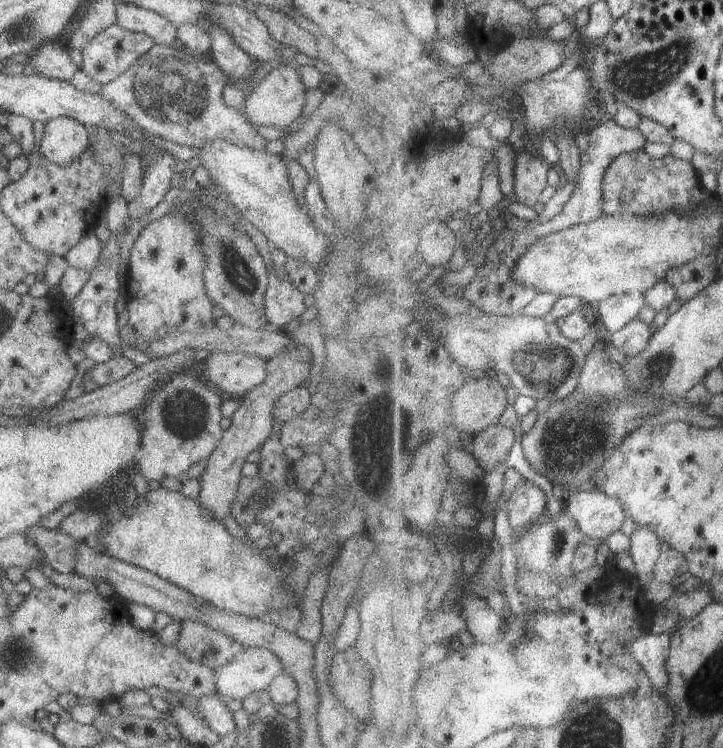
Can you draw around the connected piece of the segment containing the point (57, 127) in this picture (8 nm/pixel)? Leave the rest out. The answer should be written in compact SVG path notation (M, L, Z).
M54 118L46 122L39 151L54 167L72 164L89 146L90 131L74 118Z

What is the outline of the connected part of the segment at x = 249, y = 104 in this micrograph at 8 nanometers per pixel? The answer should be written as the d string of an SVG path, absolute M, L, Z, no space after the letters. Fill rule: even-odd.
M292 62L288 66L273 67L270 74L262 80L253 90L252 95L247 95L244 104L245 110L242 112L246 120L255 126L270 126L278 130L291 129L291 124L299 116L302 115L304 109L307 108L305 97L308 89L302 84L300 74L296 70L298 64Z

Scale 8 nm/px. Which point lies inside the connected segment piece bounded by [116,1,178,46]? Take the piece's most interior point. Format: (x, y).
(133, 18)

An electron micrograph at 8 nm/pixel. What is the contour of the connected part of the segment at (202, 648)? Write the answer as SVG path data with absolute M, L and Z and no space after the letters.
M184 620L175 647L188 660L200 662L217 671L244 652L245 647L232 640L230 636L210 628L210 624L202 624L200 620Z

